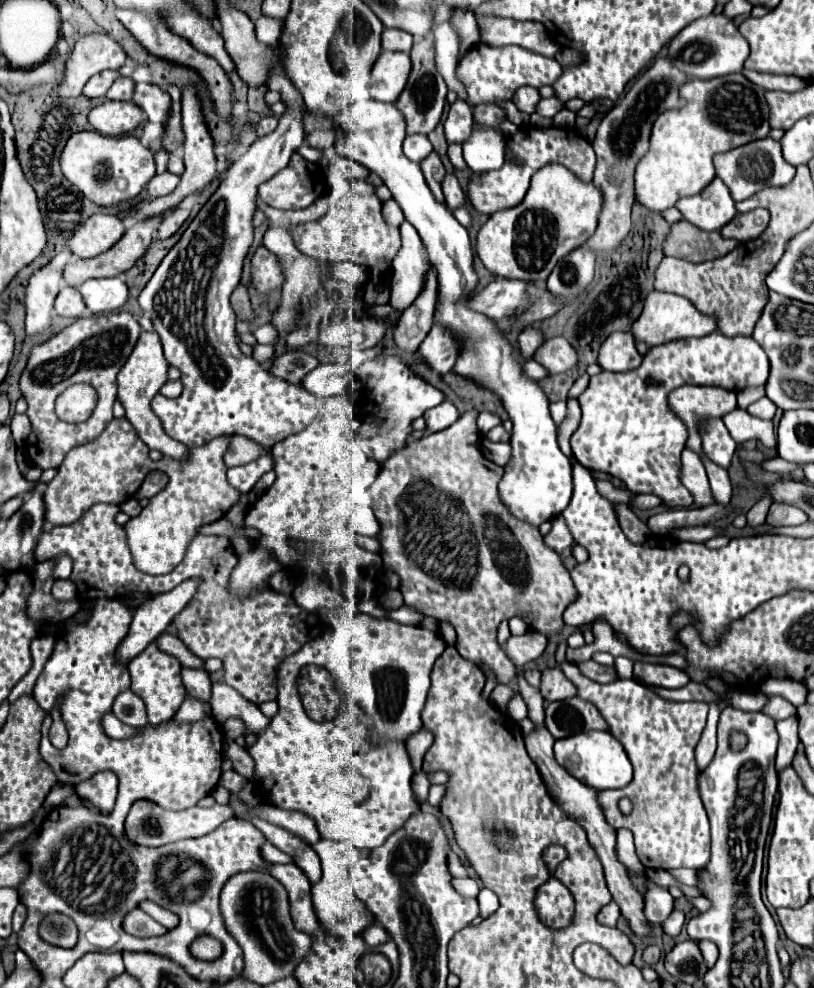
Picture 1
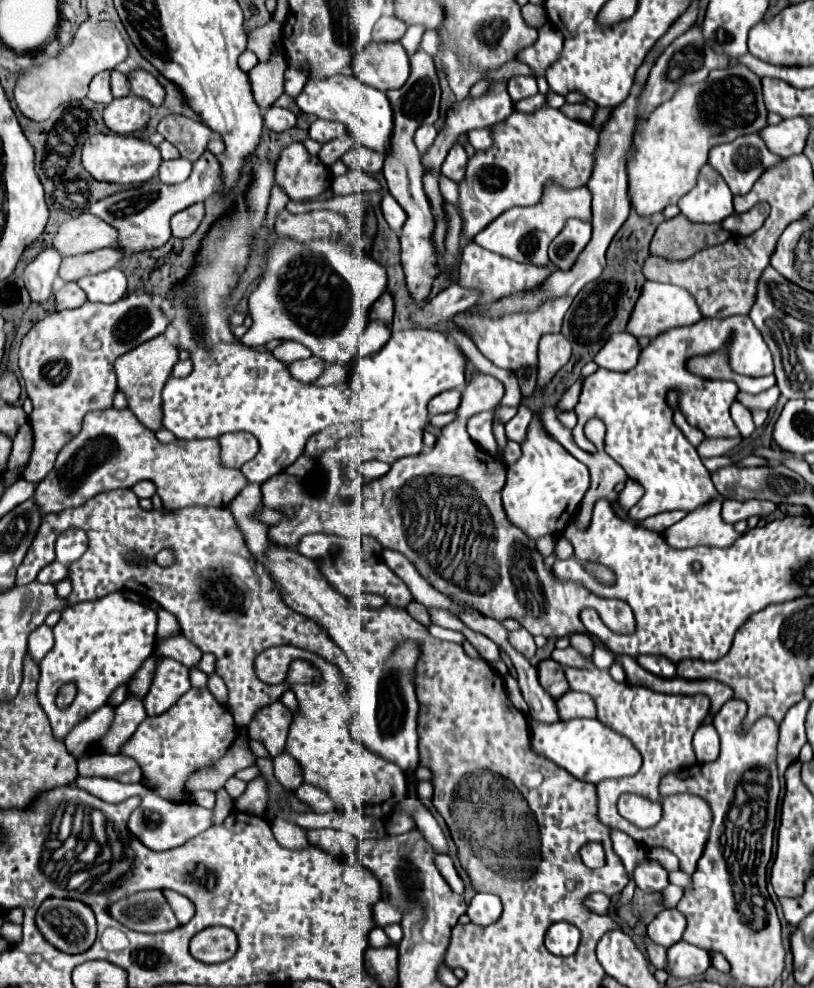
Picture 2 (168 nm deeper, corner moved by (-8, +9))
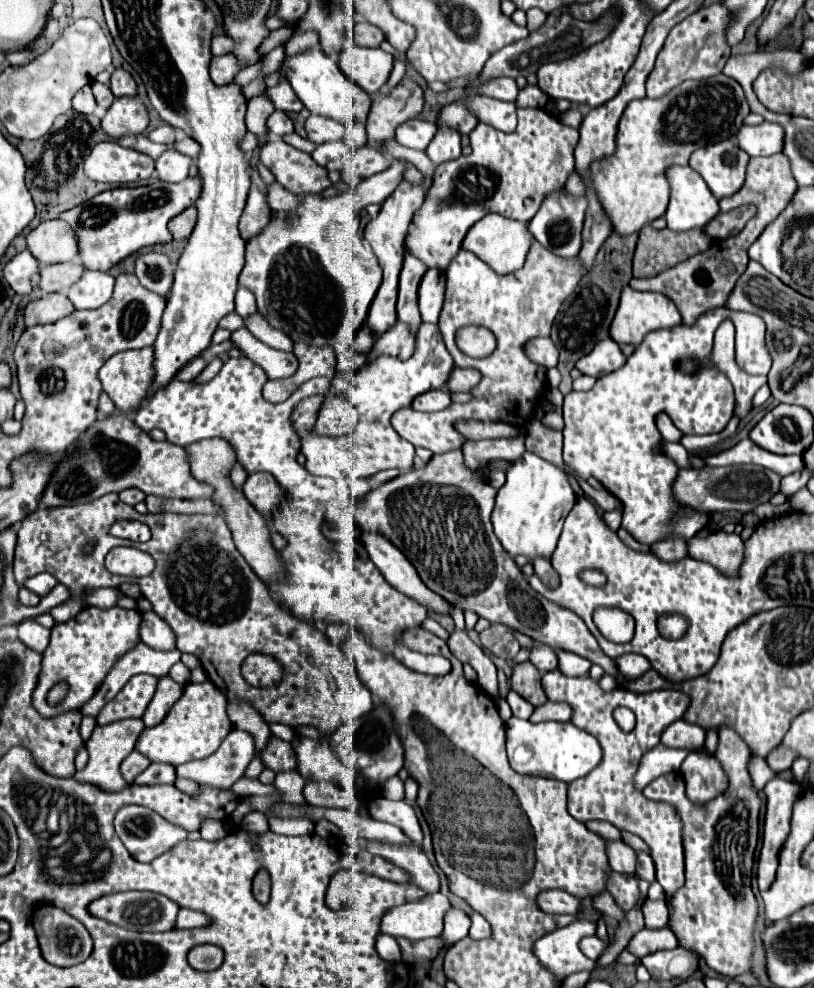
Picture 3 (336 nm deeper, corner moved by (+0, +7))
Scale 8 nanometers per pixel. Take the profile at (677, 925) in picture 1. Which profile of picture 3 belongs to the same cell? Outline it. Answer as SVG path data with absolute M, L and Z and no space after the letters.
M668 927L658 929L658 931L642 929L628 943L628 951L636 955L638 959L642 959L648 953L656 953L662 949L676 949L676 947L678 947L678 939Z

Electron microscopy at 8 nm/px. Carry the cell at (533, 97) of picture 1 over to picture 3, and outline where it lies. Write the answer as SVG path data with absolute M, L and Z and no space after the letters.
M496 77L496 79L488 79L482 85L478 85L476 93L488 95L500 101L514 101L518 95L518 87L516 87L516 81L510 77Z

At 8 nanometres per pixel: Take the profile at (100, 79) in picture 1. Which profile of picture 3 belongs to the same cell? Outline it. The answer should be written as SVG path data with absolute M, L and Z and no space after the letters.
M86 85L84 89L80 89L74 99L72 99L72 109L78 111L78 113L84 113L84 115L90 115L96 111L96 101L92 97L92 89L90 85Z

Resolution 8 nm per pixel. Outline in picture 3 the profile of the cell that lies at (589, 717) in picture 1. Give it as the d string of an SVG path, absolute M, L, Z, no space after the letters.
M548 701L546 705L540 705L534 709L530 721L540 723L540 721L570 721L572 709L564 703L552 703Z

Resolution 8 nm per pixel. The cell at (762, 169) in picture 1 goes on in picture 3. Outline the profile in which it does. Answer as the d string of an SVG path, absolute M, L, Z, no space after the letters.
M728 139L696 149L690 155L688 165L702 175L716 199L724 199L744 185L748 159L748 153Z

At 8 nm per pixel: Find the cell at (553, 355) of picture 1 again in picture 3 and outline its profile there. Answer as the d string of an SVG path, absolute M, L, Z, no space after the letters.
M530 339L524 345L526 357L542 367L556 367L558 363L558 353L552 343L552 339Z

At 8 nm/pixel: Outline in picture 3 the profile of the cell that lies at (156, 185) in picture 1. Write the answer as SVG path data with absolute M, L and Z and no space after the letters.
M166 149L158 159L156 159L156 171L158 177L166 183L178 183L188 177L188 169L192 165L192 159L188 155L182 155L174 149Z

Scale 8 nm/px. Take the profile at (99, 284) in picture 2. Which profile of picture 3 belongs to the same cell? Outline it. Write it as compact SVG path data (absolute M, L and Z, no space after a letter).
M86 271L68 291L68 299L76 309L98 309L110 297L114 289L114 277L102 271Z

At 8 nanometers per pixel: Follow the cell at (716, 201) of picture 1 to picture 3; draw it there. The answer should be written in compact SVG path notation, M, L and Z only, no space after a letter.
M670 165L666 169L670 185L670 203L666 211L668 229L688 231L704 227L720 211L718 201L712 197L704 179L688 165Z

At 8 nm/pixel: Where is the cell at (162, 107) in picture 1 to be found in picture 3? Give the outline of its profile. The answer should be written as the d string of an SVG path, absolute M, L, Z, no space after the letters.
M114 69L112 77L110 77L110 89L112 89L114 97L122 97L122 95L134 97L136 95L136 83L134 83L132 75L124 69Z

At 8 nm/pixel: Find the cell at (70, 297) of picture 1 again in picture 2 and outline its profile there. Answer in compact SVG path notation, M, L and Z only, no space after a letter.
M66 283L58 293L56 293L56 311L64 309L74 309L86 303L86 293L78 283Z

